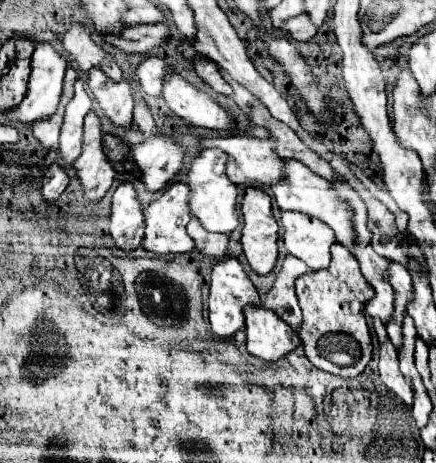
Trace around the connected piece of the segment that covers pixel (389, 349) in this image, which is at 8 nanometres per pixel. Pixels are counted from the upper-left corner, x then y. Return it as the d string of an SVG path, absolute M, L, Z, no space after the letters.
M376 319L374 329L376 329L376 335L378 335L378 343L380 343L380 379L406 405L412 405L412 401L406 397L406 395L412 395L412 389L404 381L404 375L398 369L398 353L396 353L394 345L390 343L388 335L386 335L384 323L380 319Z

